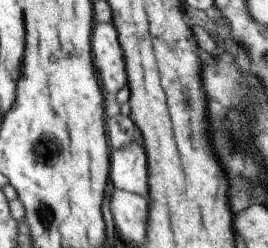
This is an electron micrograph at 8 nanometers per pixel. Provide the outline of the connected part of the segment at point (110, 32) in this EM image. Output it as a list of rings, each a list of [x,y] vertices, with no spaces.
[[[101,23],[93,27],[93,65],[97,69],[99,81],[105,91],[115,95],[127,85],[125,57],[117,39],[117,31],[111,23]]]

